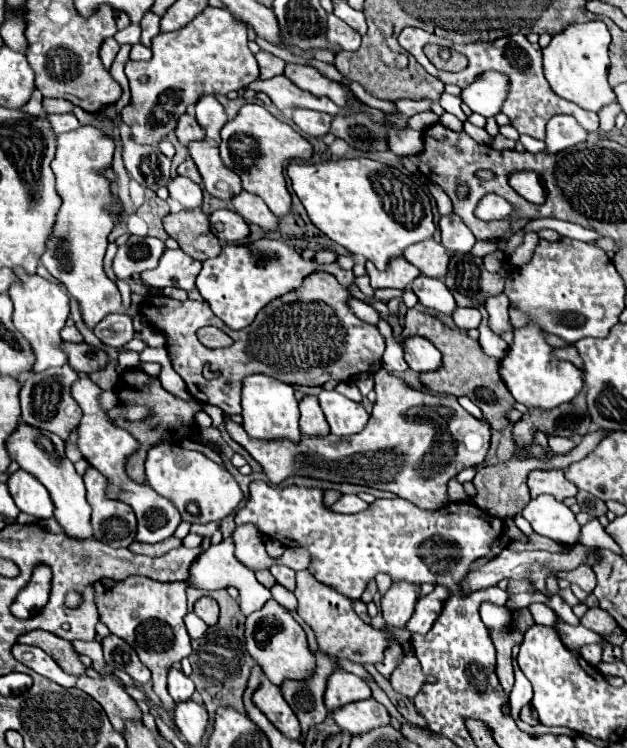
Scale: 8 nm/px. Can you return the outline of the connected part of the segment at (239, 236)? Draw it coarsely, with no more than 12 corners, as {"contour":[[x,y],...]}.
{"contour":[[216,210],[212,232],[222,242],[244,242],[250,228],[238,212]]}

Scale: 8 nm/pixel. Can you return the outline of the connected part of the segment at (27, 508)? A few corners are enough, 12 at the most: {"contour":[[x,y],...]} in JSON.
{"contour":[[26,470],[6,484],[16,506],[38,520],[54,516],[48,490]]}

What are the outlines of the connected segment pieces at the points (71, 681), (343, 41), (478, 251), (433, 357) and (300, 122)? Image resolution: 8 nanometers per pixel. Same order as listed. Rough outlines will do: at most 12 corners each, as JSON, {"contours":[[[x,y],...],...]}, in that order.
{"contours":[[[14,644],[12,656],[60,686],[74,686],[68,676],[38,646]],[[328,14],[326,38],[342,50],[358,50],[362,36]],[[492,240],[476,242],[472,248],[474,256],[486,256],[498,250]],[[422,336],[404,342],[406,362],[416,372],[442,366],[438,348]],[[294,108],[292,120],[306,134],[328,134],[332,116]]]}

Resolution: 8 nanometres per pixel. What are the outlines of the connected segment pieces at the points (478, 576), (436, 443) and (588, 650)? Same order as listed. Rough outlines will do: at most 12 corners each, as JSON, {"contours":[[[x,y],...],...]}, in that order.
{"contours":[[[574,544],[566,552],[502,550],[464,580],[464,590],[500,580],[532,582],[576,566],[594,566],[598,548]],[[384,368],[368,426],[264,442],[224,418],[270,482],[292,474],[444,508],[488,422]],[[586,644],[580,656],[592,666],[600,662],[602,646]]]}

